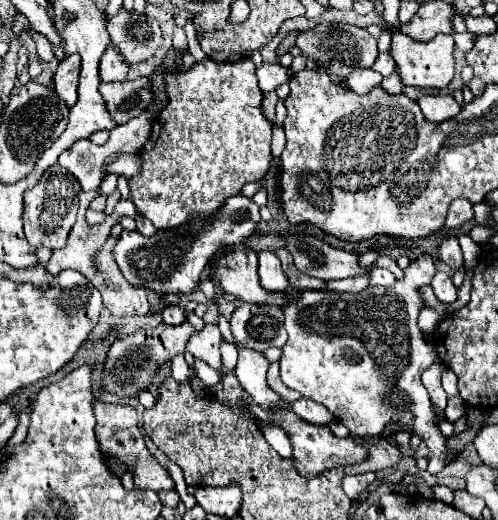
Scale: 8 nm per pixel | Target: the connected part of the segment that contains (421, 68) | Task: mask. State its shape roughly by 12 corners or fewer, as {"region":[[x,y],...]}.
{"region":[[392,31],[390,55],[404,85],[444,89],[454,39],[428,43]]}

